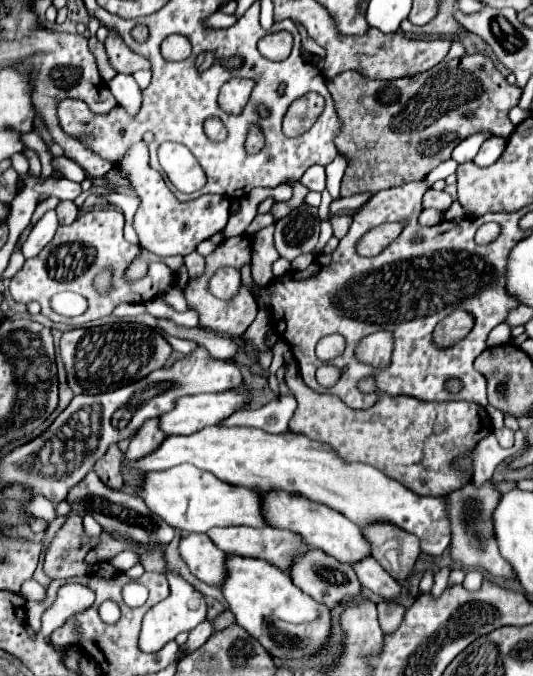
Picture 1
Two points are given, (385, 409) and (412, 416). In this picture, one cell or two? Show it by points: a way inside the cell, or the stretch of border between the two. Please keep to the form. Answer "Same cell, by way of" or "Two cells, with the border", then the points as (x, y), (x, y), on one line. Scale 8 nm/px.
Same cell, by way of (399, 412)

